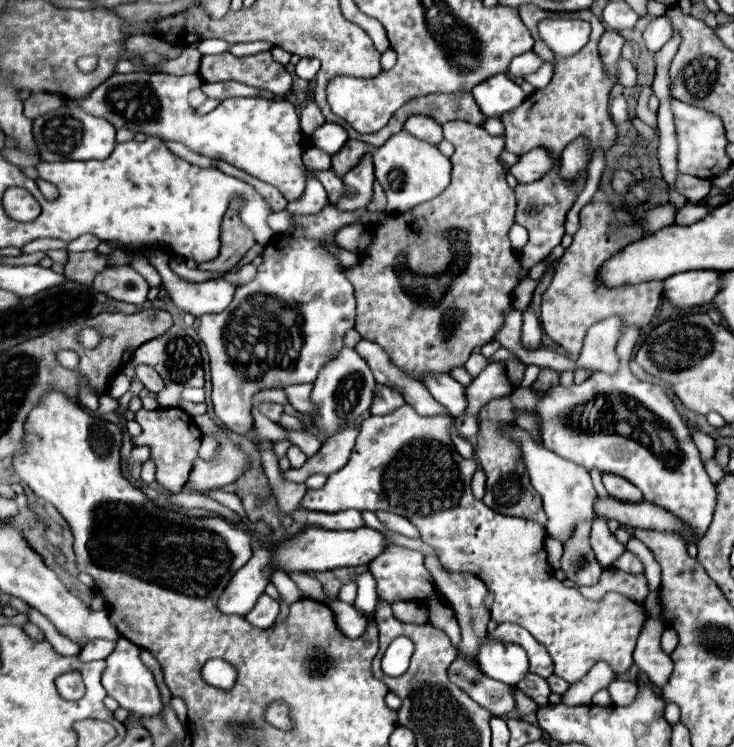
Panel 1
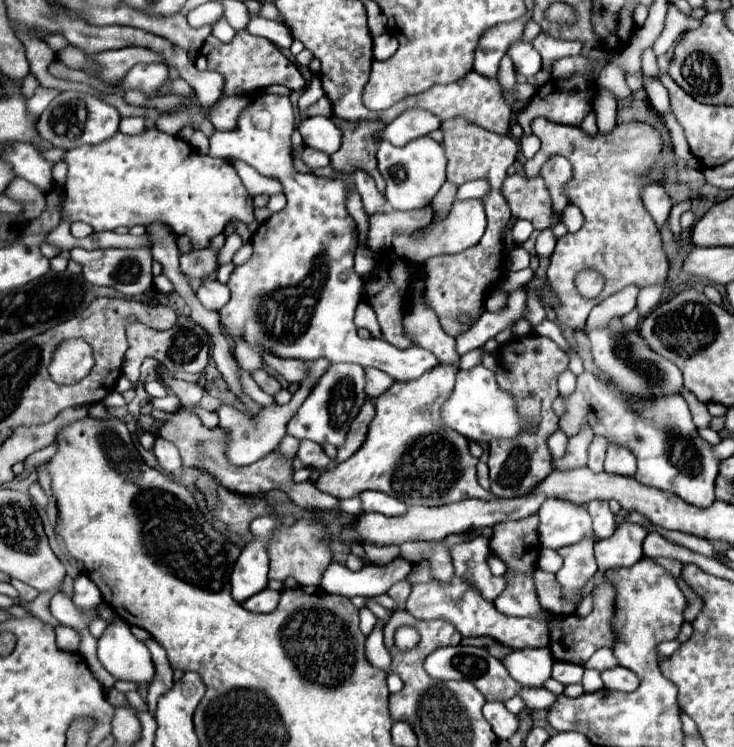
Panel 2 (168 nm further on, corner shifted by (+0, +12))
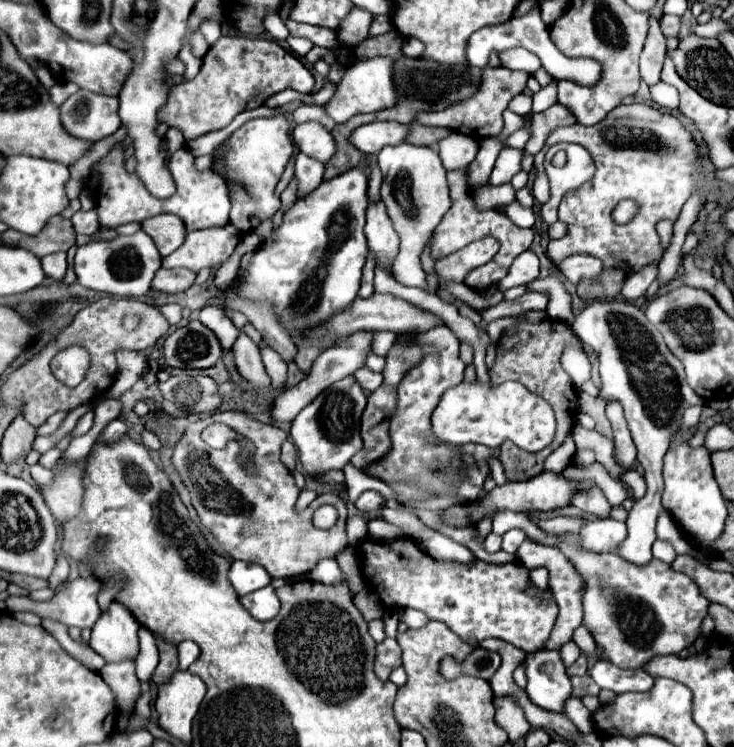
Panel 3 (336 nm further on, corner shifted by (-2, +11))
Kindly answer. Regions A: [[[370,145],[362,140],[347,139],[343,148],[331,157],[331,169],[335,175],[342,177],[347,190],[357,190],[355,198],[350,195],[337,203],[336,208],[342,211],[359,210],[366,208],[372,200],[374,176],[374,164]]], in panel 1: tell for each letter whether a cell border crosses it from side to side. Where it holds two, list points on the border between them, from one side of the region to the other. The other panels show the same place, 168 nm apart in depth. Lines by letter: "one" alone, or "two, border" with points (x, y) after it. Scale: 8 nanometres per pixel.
A: two, border (370, 147), (360, 160), (341, 176)

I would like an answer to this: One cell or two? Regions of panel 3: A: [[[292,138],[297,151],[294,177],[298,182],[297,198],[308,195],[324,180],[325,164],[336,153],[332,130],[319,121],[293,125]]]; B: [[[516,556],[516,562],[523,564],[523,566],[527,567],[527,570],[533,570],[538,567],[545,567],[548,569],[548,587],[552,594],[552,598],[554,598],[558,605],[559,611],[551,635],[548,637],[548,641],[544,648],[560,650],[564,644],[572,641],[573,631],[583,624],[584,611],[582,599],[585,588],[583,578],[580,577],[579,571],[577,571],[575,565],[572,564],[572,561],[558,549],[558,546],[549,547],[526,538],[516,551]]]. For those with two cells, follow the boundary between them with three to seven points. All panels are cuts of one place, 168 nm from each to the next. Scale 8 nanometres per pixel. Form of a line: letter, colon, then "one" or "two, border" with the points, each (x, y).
A: two, border (297, 152), (304, 152), (324, 164)
B: one

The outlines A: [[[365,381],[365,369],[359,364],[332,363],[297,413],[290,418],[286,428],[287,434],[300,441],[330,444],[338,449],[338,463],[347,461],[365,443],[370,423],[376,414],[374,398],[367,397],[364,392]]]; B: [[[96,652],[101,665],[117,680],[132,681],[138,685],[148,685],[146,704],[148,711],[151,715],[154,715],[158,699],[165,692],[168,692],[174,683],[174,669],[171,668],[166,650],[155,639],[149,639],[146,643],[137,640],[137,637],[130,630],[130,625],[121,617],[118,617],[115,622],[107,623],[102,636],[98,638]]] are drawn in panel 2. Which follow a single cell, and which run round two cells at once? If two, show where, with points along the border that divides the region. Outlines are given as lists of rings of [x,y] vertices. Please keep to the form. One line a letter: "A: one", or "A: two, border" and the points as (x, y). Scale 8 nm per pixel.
A: two, border (368, 397), (352, 419), (343, 445), (337, 448)
B: two, border (145, 643), (144, 645), (148, 650), (153, 668), (153, 675), (148, 684)

